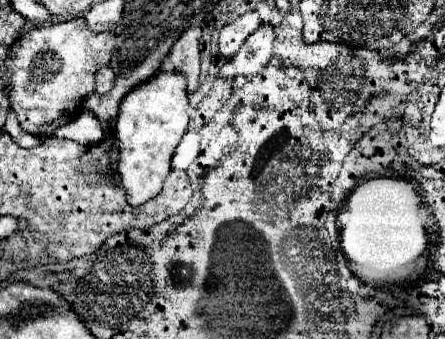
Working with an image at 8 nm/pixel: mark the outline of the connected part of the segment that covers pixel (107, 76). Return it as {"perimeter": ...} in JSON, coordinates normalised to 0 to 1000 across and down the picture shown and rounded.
{"perimeter":[[[229,198],[216,221],[216,268],[220,274],[238,274],[252,263],[252,245],[256,245],[256,215],[247,198]]]}

